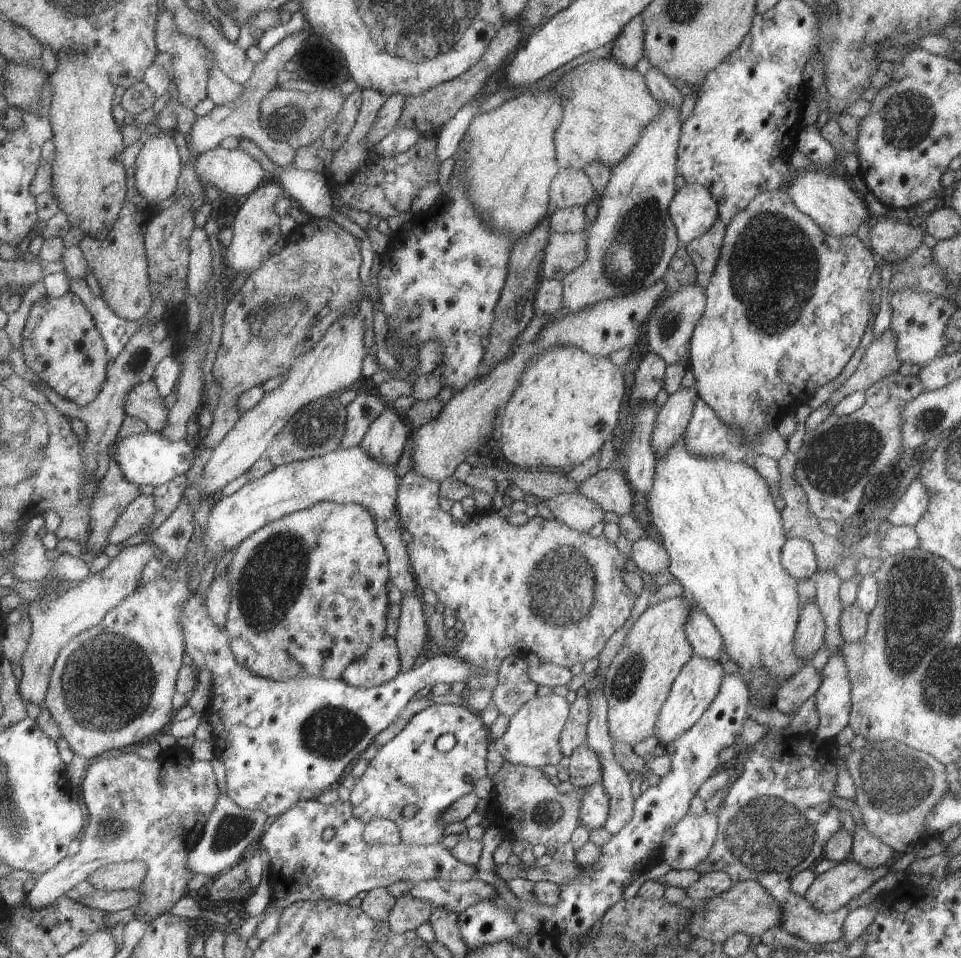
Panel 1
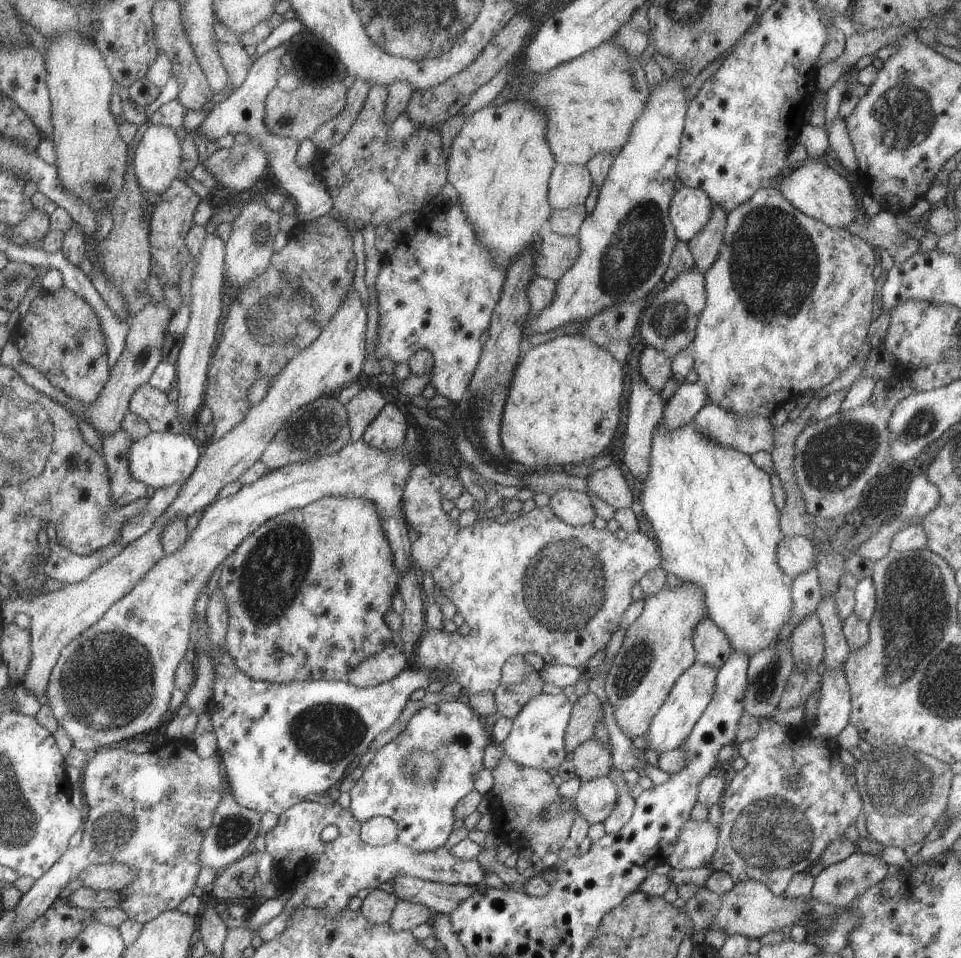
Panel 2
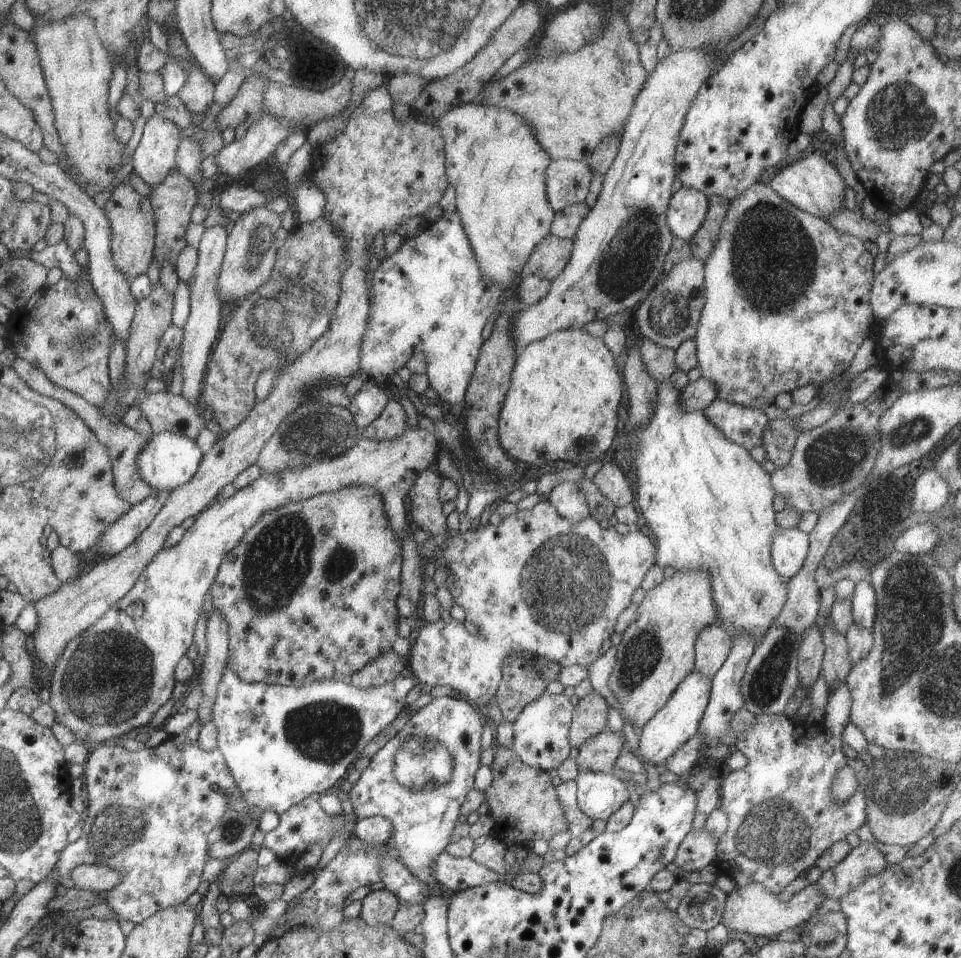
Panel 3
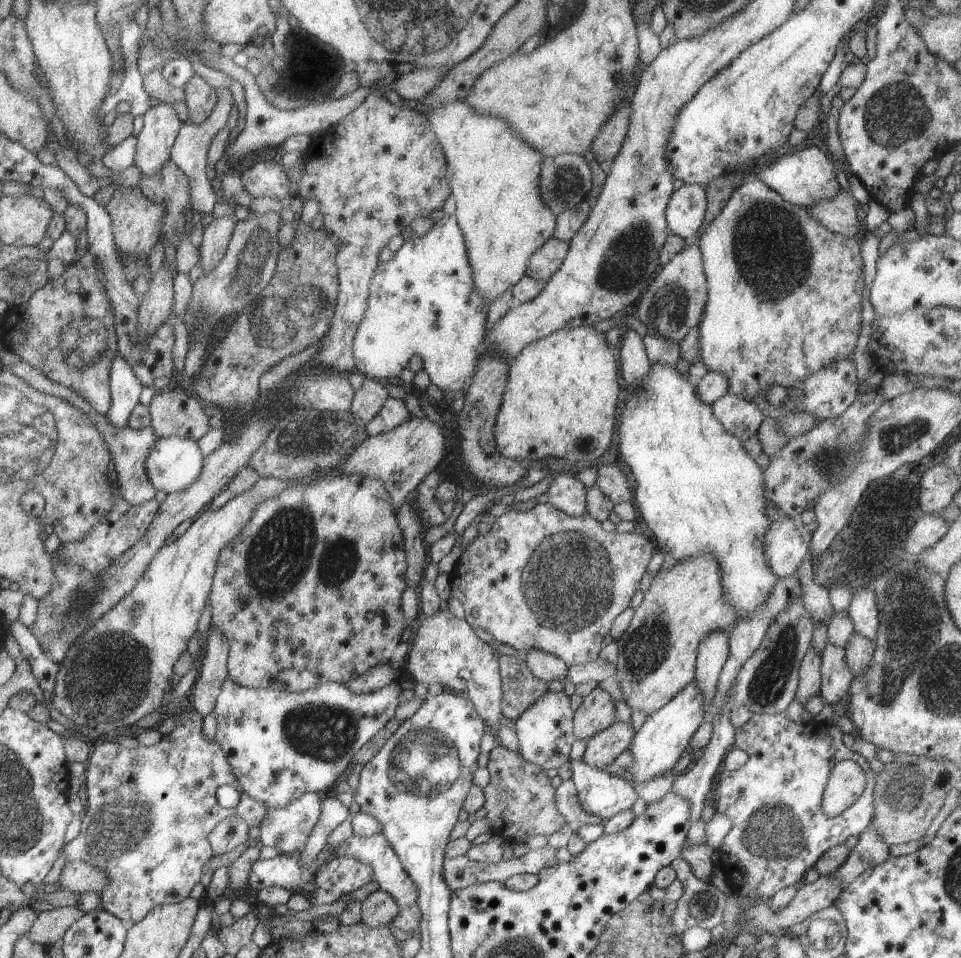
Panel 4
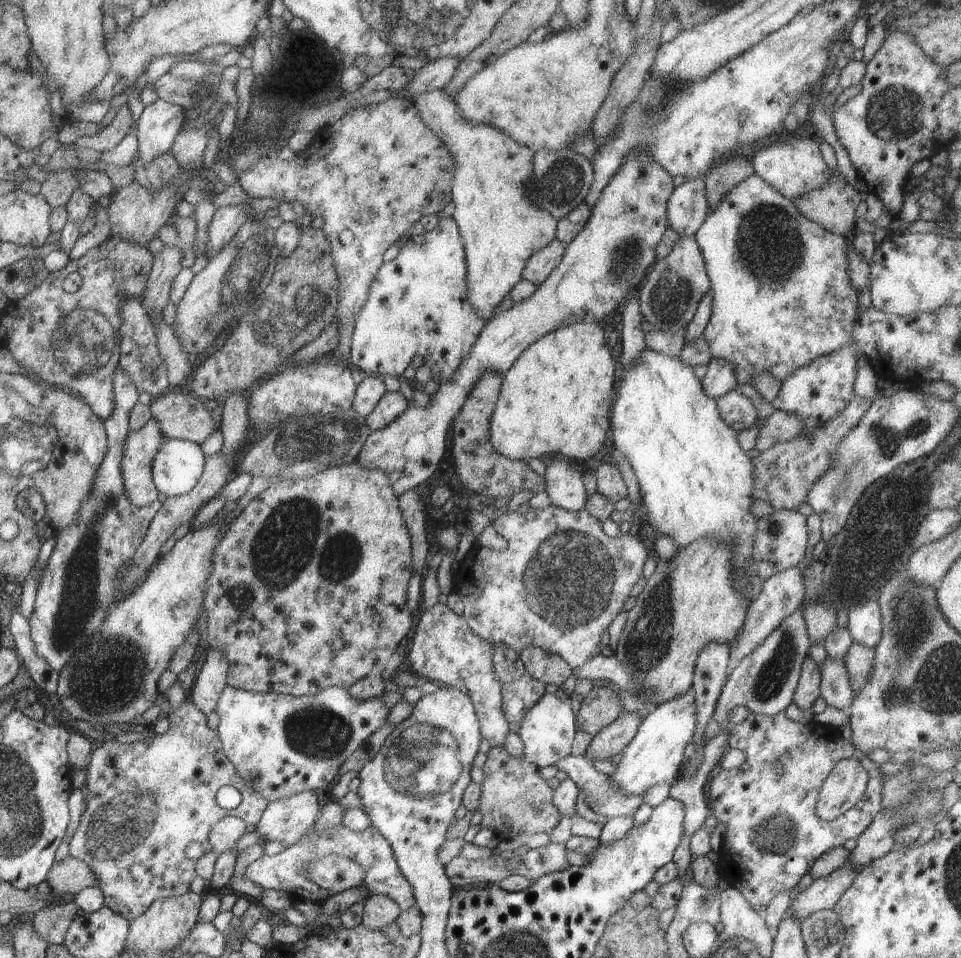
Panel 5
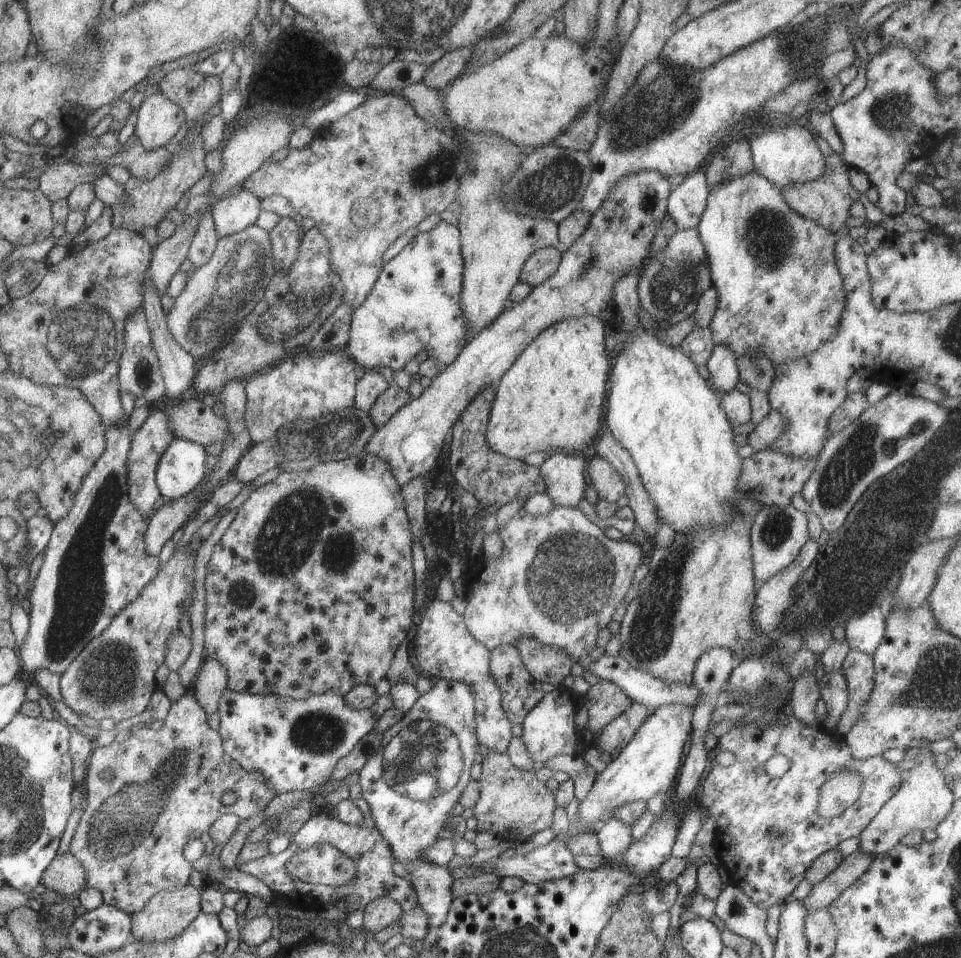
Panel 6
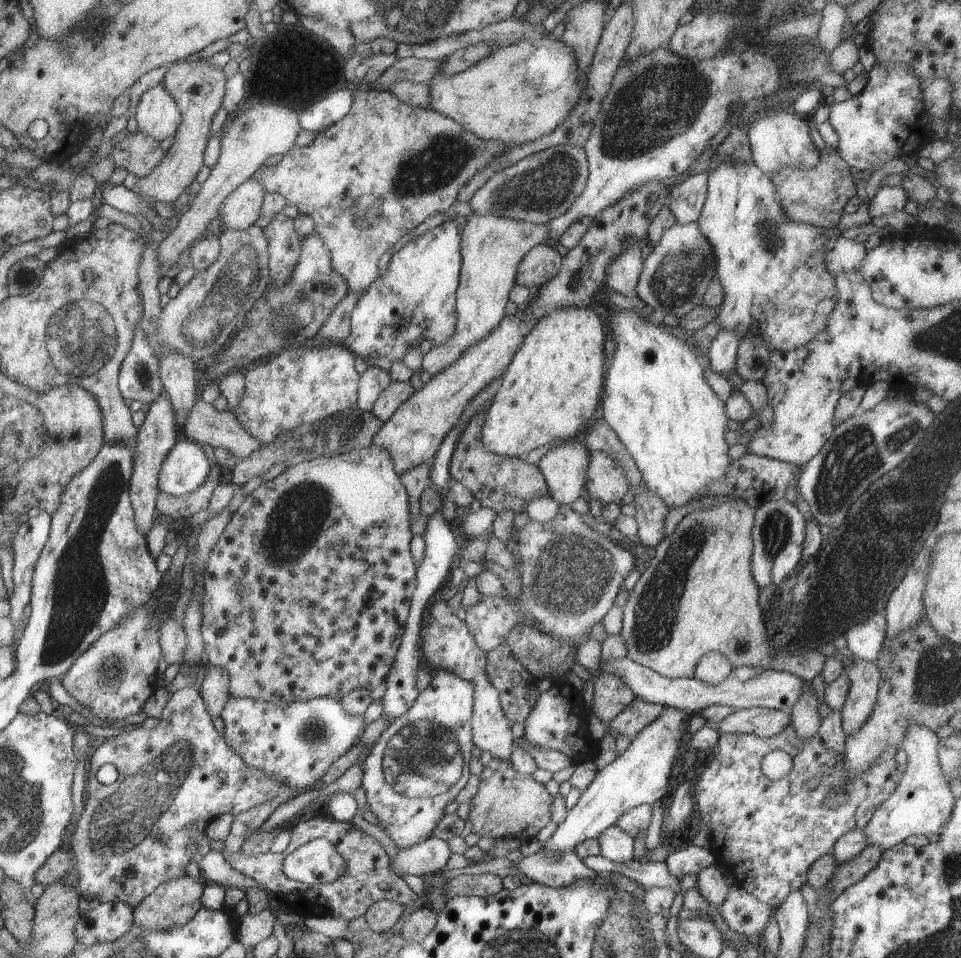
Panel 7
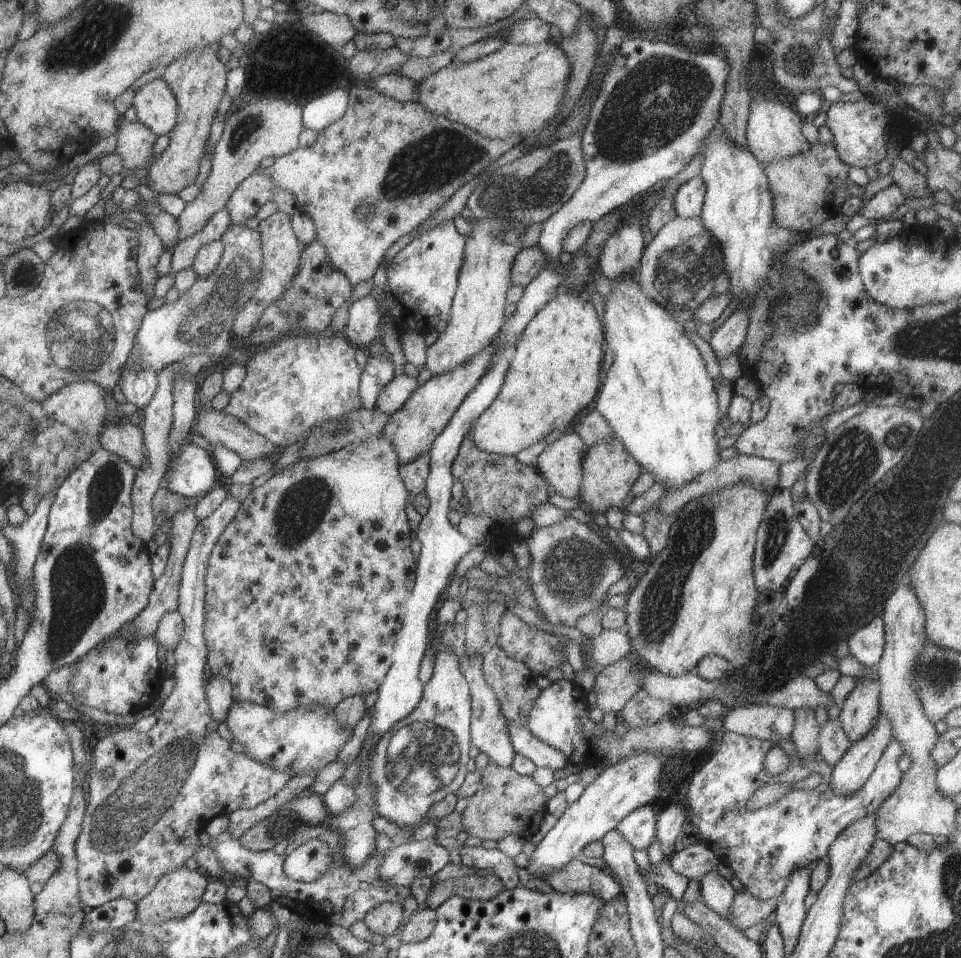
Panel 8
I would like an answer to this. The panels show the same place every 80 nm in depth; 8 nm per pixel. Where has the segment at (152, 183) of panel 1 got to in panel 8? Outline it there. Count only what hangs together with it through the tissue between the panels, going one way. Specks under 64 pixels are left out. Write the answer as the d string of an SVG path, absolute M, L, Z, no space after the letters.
M162 77L145 84L135 92L133 105L138 122L158 136L168 135L180 120L178 100Z

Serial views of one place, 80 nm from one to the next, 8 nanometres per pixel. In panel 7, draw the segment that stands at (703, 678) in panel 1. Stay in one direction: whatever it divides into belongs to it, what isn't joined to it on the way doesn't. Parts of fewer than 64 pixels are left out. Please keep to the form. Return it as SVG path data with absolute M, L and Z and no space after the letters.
M665 707L658 718L642 728L631 739L623 754L617 754L613 762L604 766L602 770L597 770L594 780L580 795L576 806L567 811L565 821L557 826L553 836L544 842L543 852L560 854L573 851L584 839L596 839L600 836L627 810L638 805L652 805L668 794L672 766L678 758L678 748L684 736L682 732L688 729L691 716L684 709Z

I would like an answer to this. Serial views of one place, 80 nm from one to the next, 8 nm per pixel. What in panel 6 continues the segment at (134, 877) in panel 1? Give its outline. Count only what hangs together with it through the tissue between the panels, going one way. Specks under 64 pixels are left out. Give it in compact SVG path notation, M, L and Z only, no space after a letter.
M64 853L51 862L41 884L58 895L75 898L88 886L88 874L83 863L72 853Z

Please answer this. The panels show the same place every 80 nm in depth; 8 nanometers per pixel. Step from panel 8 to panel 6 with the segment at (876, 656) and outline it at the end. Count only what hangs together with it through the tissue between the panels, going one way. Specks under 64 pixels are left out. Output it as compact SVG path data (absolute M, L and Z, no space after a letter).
M872 606L868 612L852 616L845 622L845 639L852 649L874 654L885 637L885 612Z

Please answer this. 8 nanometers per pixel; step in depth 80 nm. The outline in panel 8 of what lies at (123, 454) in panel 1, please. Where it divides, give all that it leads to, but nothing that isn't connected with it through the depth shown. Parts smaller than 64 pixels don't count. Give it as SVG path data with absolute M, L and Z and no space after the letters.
M184 443L167 472L168 490L185 497L204 496L214 482L217 482L216 466L210 453L197 445Z

